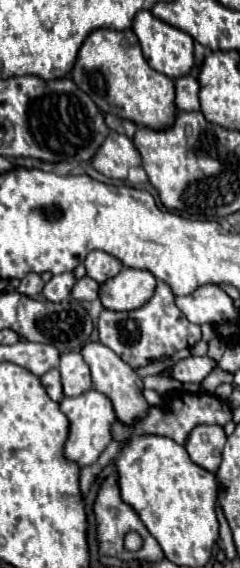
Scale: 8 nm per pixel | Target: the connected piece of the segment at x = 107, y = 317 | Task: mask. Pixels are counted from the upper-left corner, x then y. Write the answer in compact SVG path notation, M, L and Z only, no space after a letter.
M158 281L156 289L154 289L154 295L140 309L126 311L126 313L104 309L100 313L98 331L100 331L100 343L110 347L130 367L146 365L150 357L172 355L178 349L186 349L188 339L202 339L200 327L190 323L182 315L182 311L178 311L178 307L174 305L174 293L162 281Z

